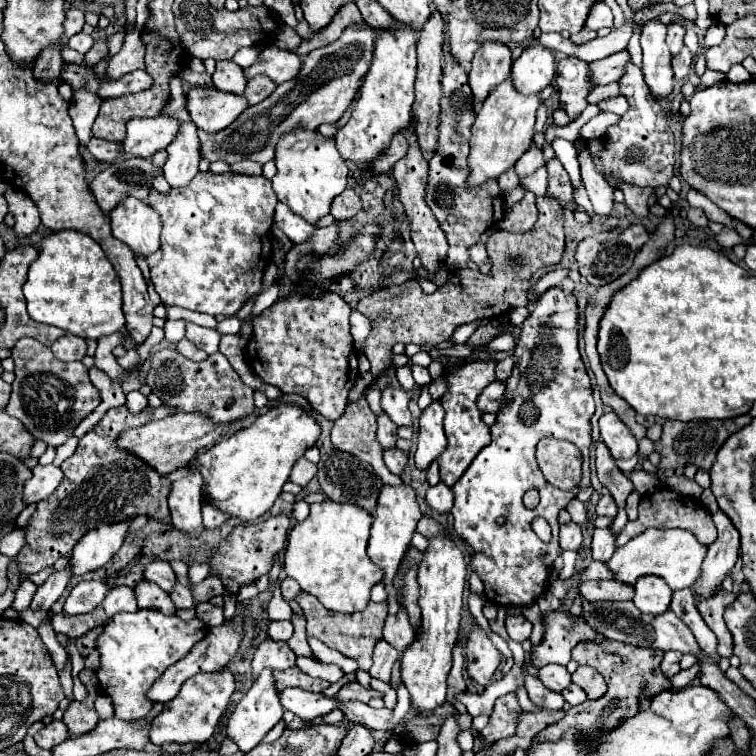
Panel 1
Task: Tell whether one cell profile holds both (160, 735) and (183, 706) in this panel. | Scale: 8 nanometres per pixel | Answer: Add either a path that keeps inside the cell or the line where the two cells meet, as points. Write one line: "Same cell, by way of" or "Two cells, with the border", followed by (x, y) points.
Same cell, by way of (172, 734)

